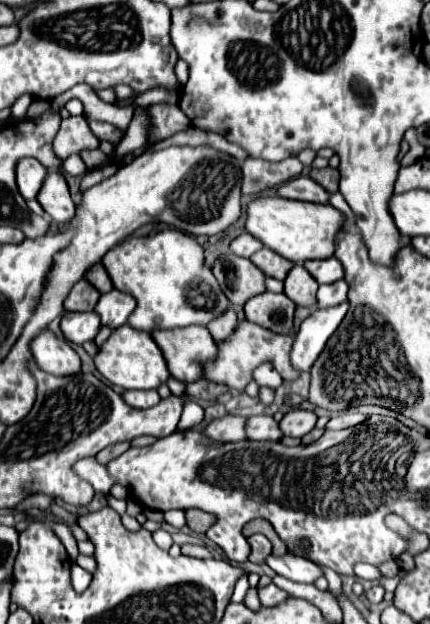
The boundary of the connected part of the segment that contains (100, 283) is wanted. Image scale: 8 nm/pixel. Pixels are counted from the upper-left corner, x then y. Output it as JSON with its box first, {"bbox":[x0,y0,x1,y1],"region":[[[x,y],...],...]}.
{"bbox":[86,263,112,293],"region":[[[94,263],[94,267],[90,267],[90,271],[86,271],[86,281],[92,283],[100,293],[112,291],[112,281],[102,263]]]}

